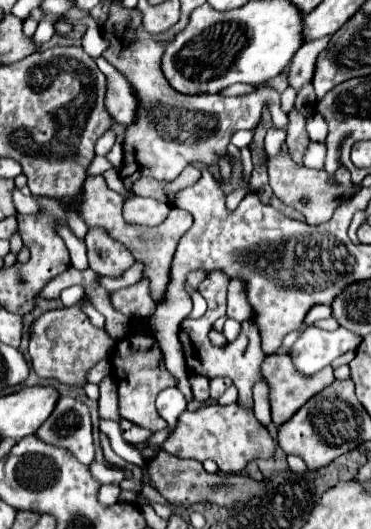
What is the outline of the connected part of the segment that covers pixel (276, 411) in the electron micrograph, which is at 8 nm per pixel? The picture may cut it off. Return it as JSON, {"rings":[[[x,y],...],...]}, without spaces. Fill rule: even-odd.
{"rings":[[[274,353],[268,355],[262,365],[262,377],[266,377],[270,387],[270,405],[272,405],[272,421],[276,425],[286,423],[310,397],[320,393],[324,387],[328,387],[334,381],[332,367],[322,369],[322,373],[314,373],[314,377],[302,377],[298,369],[294,369],[294,363],[290,361],[288,353]]]}

